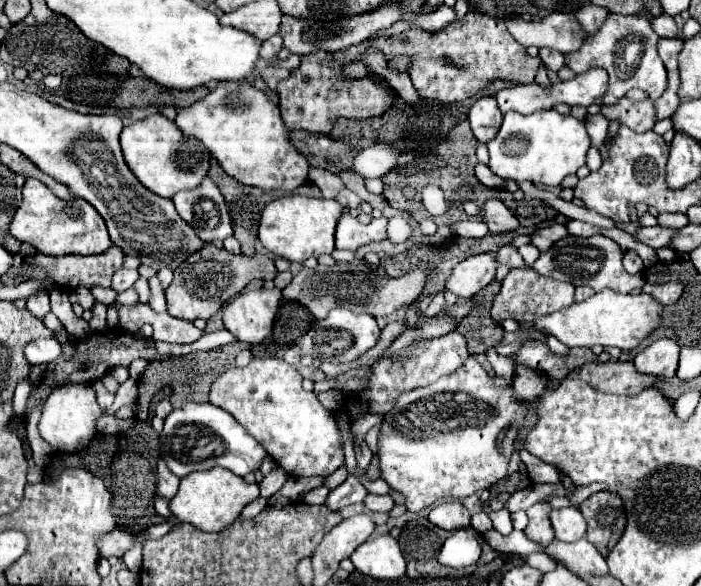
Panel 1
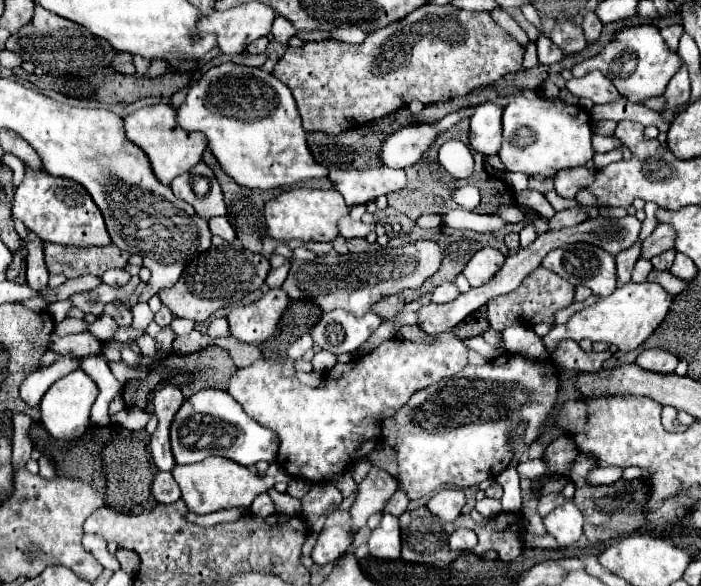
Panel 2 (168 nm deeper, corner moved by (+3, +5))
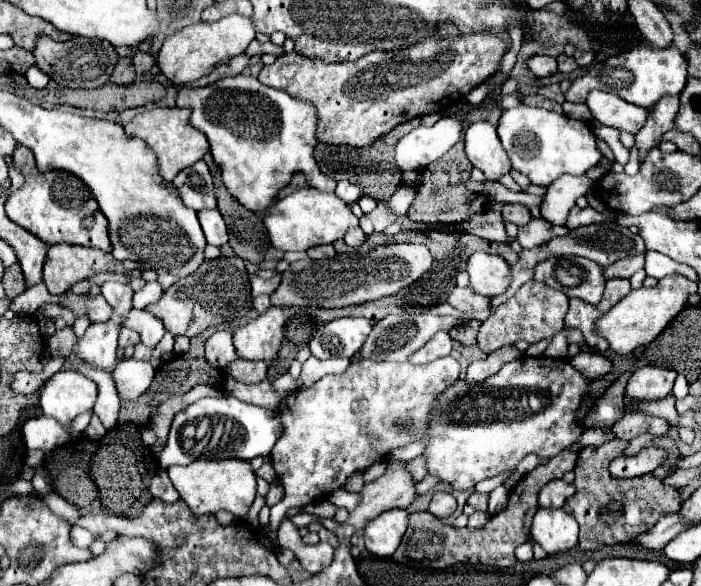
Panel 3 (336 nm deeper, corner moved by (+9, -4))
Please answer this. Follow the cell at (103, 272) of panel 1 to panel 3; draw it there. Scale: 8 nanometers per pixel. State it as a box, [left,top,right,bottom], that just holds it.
[44,244,142,294]

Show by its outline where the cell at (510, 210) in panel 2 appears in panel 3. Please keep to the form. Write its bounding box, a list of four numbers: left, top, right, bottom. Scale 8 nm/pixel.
[502,204,532,226]

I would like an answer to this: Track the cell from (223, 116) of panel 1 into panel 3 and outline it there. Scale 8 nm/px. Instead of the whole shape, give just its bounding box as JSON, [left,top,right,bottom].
[176,74,336,214]

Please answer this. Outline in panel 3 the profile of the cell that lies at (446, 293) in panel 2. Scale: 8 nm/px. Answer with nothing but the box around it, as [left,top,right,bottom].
[448,288,492,310]

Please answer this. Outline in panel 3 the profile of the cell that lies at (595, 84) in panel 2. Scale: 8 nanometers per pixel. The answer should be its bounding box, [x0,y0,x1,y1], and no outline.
[586,90,648,134]

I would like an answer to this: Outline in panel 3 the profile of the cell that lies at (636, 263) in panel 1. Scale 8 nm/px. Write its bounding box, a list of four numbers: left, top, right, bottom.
[598,278,632,312]

